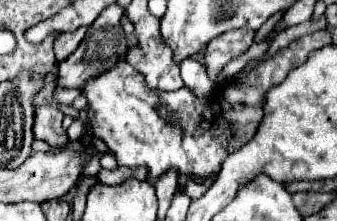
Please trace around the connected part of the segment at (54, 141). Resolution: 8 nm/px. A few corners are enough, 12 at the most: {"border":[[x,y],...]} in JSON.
{"border":[[39,106],[33,128],[35,138],[51,150],[67,144],[57,106]]}

